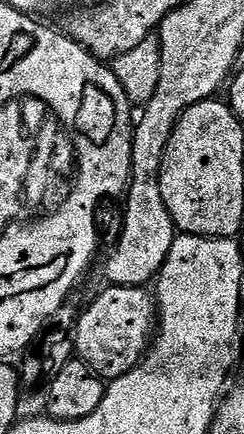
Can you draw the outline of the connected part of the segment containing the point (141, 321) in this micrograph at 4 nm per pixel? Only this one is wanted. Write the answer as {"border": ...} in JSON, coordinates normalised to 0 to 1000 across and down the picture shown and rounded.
{"border":[[[447,657],[316,733],[311,820],[402,869],[467,878],[594,829],[648,747],[643,696],[607,664]]]}

